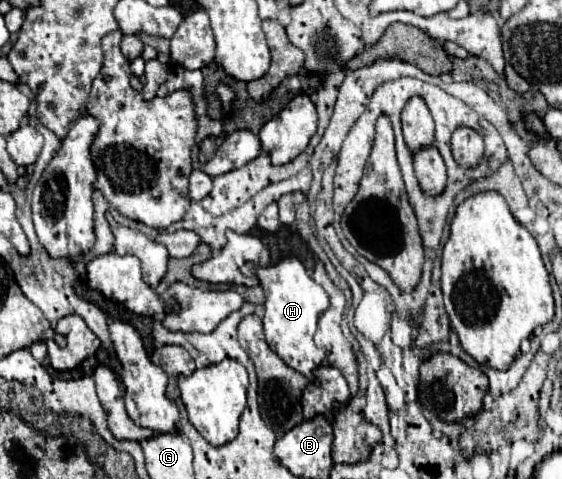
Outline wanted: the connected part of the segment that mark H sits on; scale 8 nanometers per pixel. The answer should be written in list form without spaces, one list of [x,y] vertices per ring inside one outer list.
[[[284,258],[278,264],[258,268],[256,276],[260,278],[260,284],[264,288],[264,334],[268,346],[294,370],[304,374],[306,378],[312,378],[312,372],[324,364],[326,354],[320,350],[312,336],[316,332],[316,324],[320,314],[328,308],[328,294],[320,284],[316,284],[304,264],[298,258]]]

